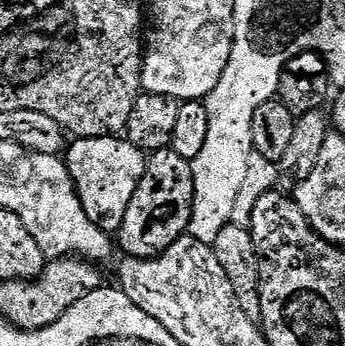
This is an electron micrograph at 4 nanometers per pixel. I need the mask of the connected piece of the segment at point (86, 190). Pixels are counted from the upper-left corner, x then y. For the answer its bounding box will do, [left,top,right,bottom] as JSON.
[64,134,147,226]

